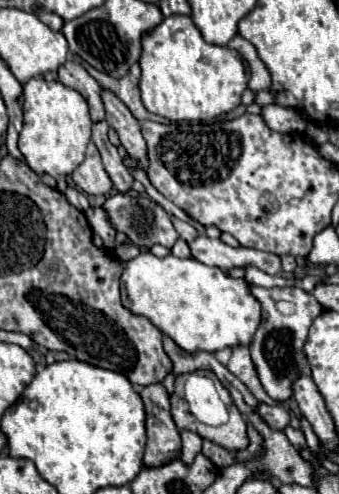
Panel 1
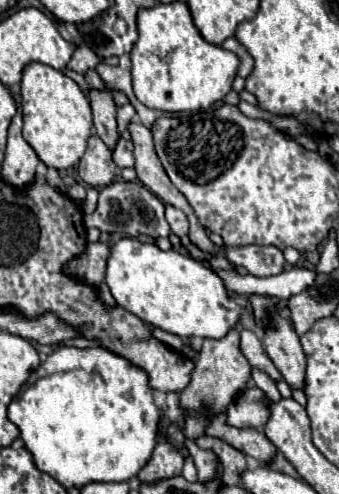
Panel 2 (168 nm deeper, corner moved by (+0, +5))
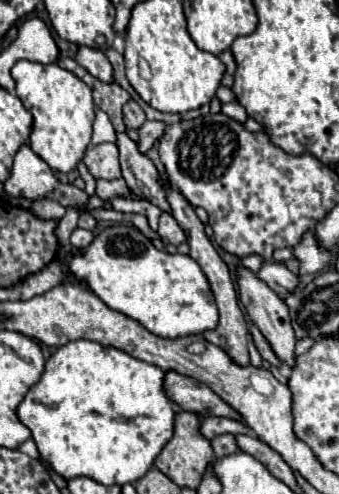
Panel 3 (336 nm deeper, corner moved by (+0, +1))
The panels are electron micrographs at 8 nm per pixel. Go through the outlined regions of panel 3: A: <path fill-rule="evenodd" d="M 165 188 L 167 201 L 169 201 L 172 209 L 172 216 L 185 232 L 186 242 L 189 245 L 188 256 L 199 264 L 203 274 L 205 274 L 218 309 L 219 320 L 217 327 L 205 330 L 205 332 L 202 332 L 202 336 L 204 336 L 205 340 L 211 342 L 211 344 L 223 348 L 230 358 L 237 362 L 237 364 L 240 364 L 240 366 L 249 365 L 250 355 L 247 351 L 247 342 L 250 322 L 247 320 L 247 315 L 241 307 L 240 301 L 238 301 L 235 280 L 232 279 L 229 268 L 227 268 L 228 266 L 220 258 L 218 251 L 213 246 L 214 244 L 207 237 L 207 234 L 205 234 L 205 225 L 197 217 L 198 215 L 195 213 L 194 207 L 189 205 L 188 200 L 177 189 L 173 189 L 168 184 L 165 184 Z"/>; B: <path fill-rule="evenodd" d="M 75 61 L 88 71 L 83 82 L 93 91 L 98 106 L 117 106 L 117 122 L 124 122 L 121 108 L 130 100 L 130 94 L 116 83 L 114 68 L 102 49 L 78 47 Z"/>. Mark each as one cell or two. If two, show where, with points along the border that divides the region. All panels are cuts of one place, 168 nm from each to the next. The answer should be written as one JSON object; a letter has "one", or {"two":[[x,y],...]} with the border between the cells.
{"A":"one","B":{"two":[[88,73],[102,81],[115,83]]}}

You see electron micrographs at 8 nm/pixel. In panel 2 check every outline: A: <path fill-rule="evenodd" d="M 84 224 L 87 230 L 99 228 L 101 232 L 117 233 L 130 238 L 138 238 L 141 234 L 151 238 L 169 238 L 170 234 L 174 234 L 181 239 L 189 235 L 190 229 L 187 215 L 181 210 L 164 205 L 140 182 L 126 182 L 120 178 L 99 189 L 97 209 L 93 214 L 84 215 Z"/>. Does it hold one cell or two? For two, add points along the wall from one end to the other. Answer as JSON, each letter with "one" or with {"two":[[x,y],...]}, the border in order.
{"A":{"two":[[166,205],[164,217],[172,233]]}}

